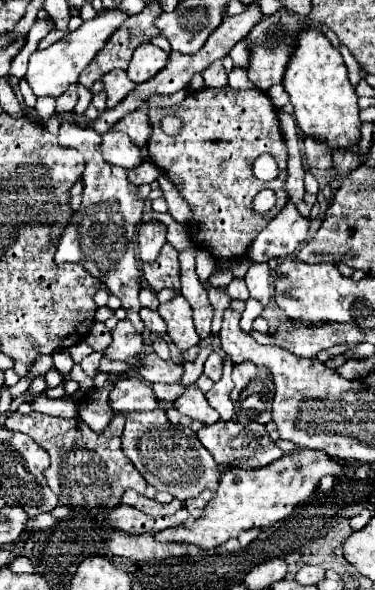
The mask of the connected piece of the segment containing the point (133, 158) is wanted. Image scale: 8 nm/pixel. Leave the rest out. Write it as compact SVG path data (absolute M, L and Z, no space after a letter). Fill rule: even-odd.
M110 130L100 146L104 158L116 166L122 168L138 168L142 164L142 156L140 156L140 148L122 132Z

